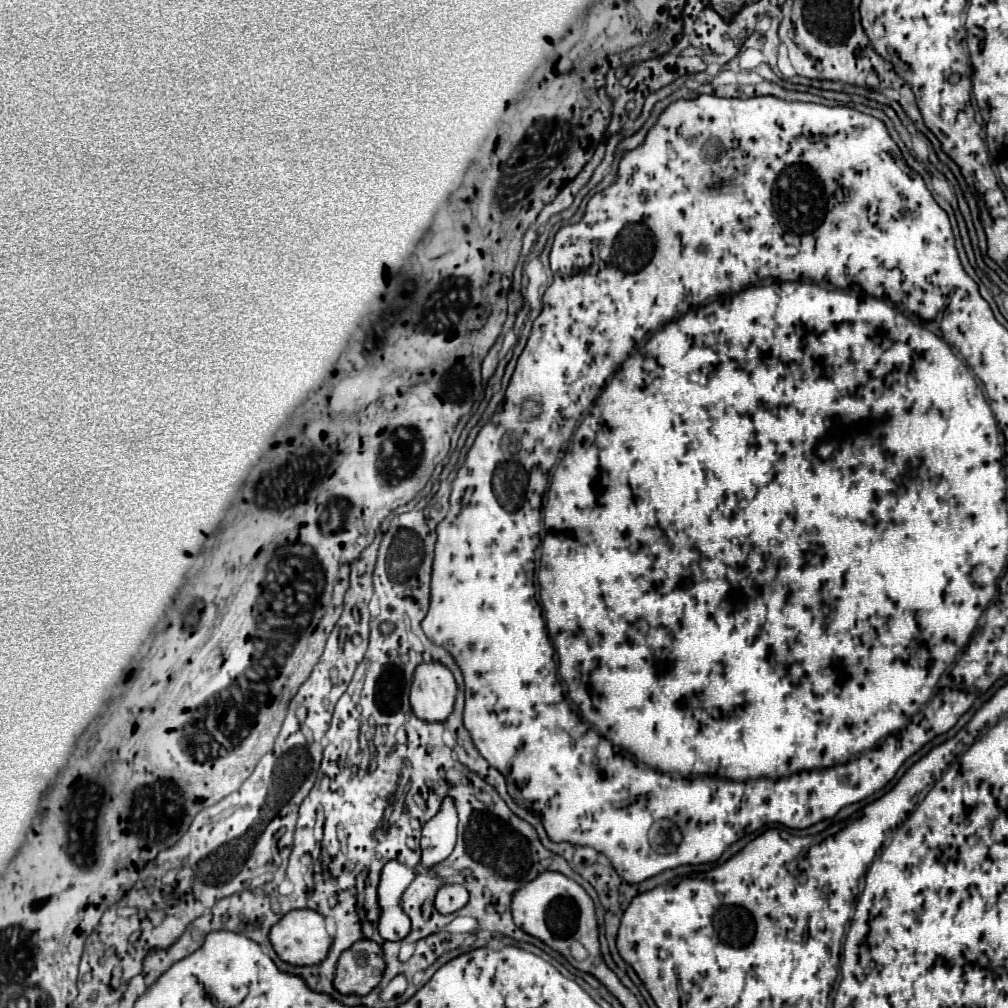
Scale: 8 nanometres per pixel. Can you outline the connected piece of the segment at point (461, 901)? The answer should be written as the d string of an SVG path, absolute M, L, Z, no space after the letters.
M449 884L443 886L435 896L435 908L441 914L453 914L461 910L469 902L469 892L461 884Z

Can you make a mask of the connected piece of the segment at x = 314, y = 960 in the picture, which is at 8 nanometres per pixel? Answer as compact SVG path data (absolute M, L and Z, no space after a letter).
M291 910L275 924L275 928L271 928L269 942L275 954L283 962L291 966L313 966L313 964L319 964L327 956L329 946L331 946L331 936L327 934L325 918L321 914L313 910Z

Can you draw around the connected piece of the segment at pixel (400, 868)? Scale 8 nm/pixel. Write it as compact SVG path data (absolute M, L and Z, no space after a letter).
M395 860L387 862L381 870L381 880L377 888L377 900L381 908L379 916L379 934L383 940L399 942L411 930L411 920L401 908L401 896L415 878L415 872Z

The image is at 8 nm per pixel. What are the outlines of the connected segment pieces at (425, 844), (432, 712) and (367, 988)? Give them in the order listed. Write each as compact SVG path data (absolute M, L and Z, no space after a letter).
M447 798L439 810L437 816L433 816L423 826L421 836L421 862L437 864L443 862L455 846L457 836L457 812L453 806L453 800Z
M437 660L421 662L411 684L411 708L427 722L443 722L453 710L457 684L447 666Z
M359 940L345 950L337 962L333 988L339 994L369 994L381 980L385 970L383 952L371 940Z

